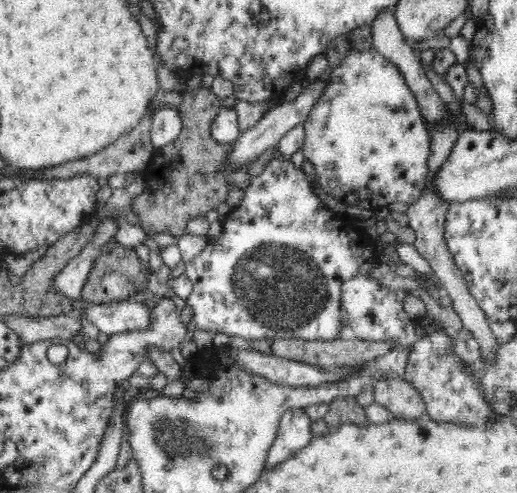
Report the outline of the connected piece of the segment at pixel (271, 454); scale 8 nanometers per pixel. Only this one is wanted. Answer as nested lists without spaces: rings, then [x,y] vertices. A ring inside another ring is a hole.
[[[303,408],[286,410],[280,418],[276,439],[268,450],[263,471],[272,471],[274,467],[292,457],[310,443],[312,436],[311,420]]]

